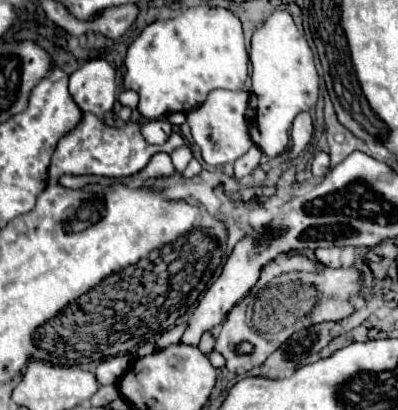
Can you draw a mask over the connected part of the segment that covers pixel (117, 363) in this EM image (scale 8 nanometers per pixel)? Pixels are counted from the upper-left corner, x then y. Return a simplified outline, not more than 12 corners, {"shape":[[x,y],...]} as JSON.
{"shape":[[129,354],[102,361],[94,371],[98,385],[119,382]]}

